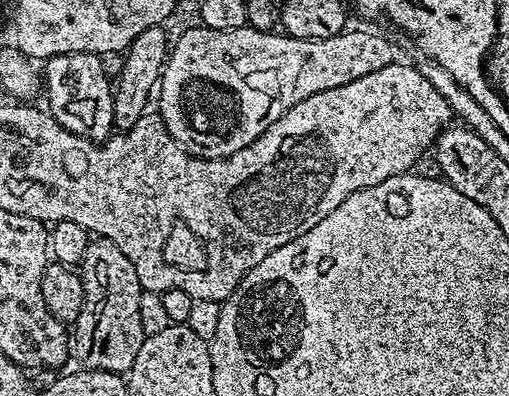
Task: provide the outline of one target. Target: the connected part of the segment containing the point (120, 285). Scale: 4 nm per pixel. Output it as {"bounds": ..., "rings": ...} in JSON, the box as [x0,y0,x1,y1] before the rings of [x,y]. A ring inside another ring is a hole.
{"bounds":[90,236,147,376],"rings":[[[97,236],[90,241],[90,245],[93,254],[101,254],[101,262],[105,262],[105,270],[109,270],[109,302],[105,302],[105,314],[101,314],[101,326],[97,326],[97,346],[93,346],[92,369],[125,376],[131,364],[135,364],[135,356],[139,356],[139,348],[143,348],[147,337],[143,320],[139,320],[139,304],[143,293],[141,281],[135,272],[135,264],[131,264],[127,256],[117,254],[119,244],[110,238]]]}

